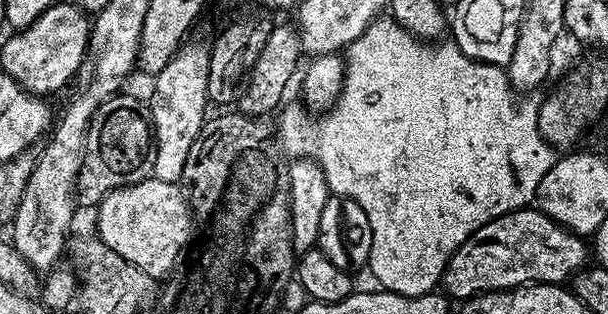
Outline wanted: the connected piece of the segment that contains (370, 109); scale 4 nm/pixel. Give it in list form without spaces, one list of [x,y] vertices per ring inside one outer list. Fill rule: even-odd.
[[[380,16],[369,24],[369,28],[365,28],[361,36],[357,36],[357,40],[353,40],[350,46],[346,47],[343,87],[335,105],[319,117],[312,116],[302,105],[284,105],[278,115],[280,118],[279,126],[277,122],[277,138],[282,149],[288,155],[292,154],[290,156],[292,159],[309,158],[318,162],[319,167],[325,172],[325,180],[332,195],[357,200],[357,204],[365,208],[365,216],[369,216],[369,228],[373,232],[369,271],[371,270],[372,276],[379,281],[376,283],[382,289],[391,294],[416,298],[422,294],[432,293],[440,285],[445,264],[449,264],[453,252],[457,252],[457,248],[461,248],[461,244],[465,244],[465,240],[469,240],[469,236],[473,236],[477,228],[489,224],[489,220],[497,216],[522,210],[528,204],[534,203],[537,188],[541,180],[545,180],[545,172],[553,168],[557,150],[541,136],[539,131],[539,102],[533,100],[515,103],[515,98],[517,91],[511,87],[504,67],[478,62],[465,56],[461,48],[451,40],[439,40],[432,44],[430,41],[417,39],[405,28],[401,28],[401,24],[397,24],[394,18]]]

